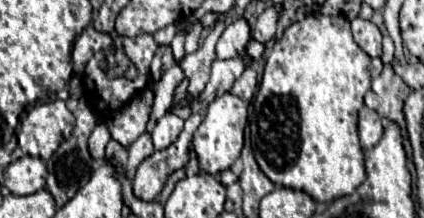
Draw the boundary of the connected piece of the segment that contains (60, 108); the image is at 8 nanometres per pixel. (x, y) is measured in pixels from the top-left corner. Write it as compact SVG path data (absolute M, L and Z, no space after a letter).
M57 99L51 103L41 103L22 119L17 133L18 146L26 155L49 159L61 141L71 135L73 125L75 117L67 109L65 101Z

